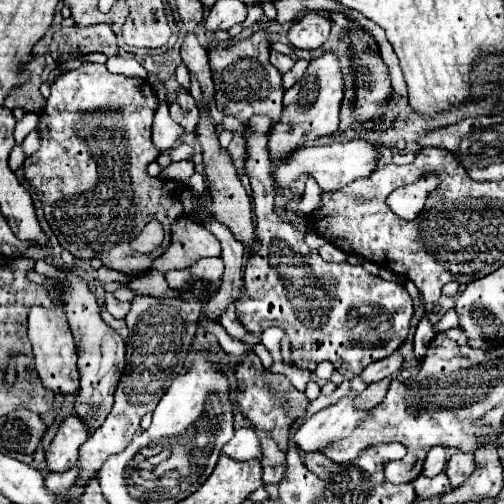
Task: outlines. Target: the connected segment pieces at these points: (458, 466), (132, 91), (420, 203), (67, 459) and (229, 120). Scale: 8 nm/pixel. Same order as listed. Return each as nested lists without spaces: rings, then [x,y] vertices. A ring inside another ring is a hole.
[[[458,450],[446,464],[446,476],[450,480],[450,486],[458,488],[474,472],[474,466],[476,466],[474,454]]]
[[[86,62],[76,70],[64,72],[52,84],[52,94],[46,100],[46,108],[40,114],[40,150],[24,162],[24,176],[42,200],[46,222],[56,234],[62,248],[66,248],[76,260],[98,258],[106,268],[138,276],[148,272],[152,262],[162,256],[170,244],[170,228],[178,218],[196,214],[196,194],[174,180],[150,178],[146,166],[156,160],[158,148],[152,144],[150,128],[158,98],[148,80],[110,74],[104,64]],[[158,220],[164,226],[164,244],[156,248],[156,254],[138,254],[130,248],[134,236],[144,226]]]
[[[428,174],[428,176],[424,176],[422,180],[416,180],[414,184],[396,188],[396,190],[386,198],[386,204],[388,204],[390,210],[392,210],[396,216],[400,216],[402,220],[414,220],[414,218],[418,218],[418,214],[422,212],[428,194],[434,192],[438,184],[440,184],[438,176]]]
[[[76,416],[66,418],[66,422],[58,428],[50,448],[46,450],[46,464],[50,472],[66,472],[76,464],[78,446],[82,446],[88,438],[88,428]]]
[[[226,116],[222,123],[217,125],[217,132],[220,134],[222,130],[229,130],[230,132],[242,132],[246,128],[246,124],[240,124],[236,118]]]

